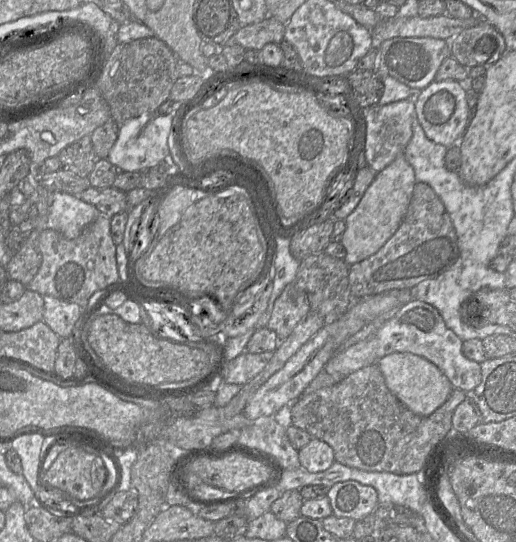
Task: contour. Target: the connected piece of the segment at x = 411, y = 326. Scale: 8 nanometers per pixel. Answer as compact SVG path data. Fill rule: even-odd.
M411 300L401 306L394 317L389 319L371 338L336 352L324 367L330 375L343 375L343 379L357 370L377 363L381 358L395 352L410 352L421 356L434 365L449 379L454 388L470 391L482 381L481 364L463 354L461 340L445 324L434 306L422 301Z

